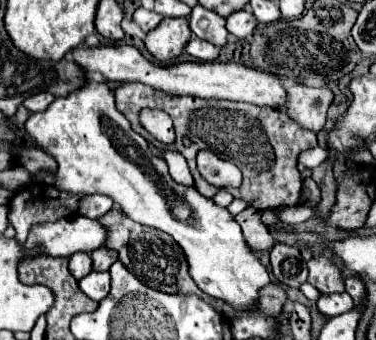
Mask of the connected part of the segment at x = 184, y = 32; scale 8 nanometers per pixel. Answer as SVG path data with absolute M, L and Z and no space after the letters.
M165 17L153 31L145 37L147 51L157 57L157 61L169 61L177 57L185 43L191 39L187 17Z

